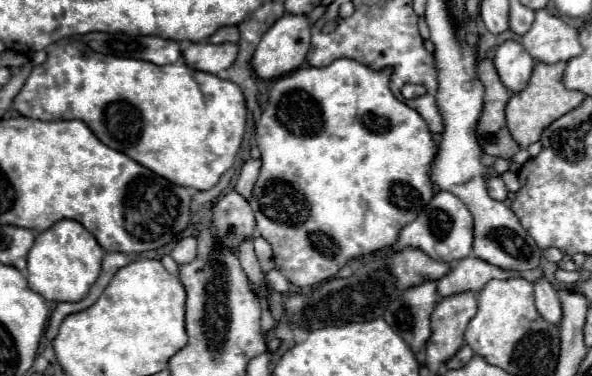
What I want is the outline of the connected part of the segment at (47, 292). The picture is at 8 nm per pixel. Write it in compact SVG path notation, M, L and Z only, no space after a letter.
M59 220L41 232L27 256L29 286L49 302L77 302L97 280L105 250L95 236L75 220Z

